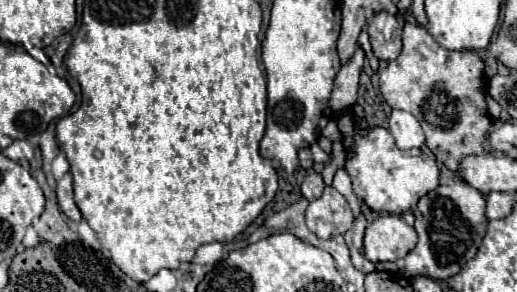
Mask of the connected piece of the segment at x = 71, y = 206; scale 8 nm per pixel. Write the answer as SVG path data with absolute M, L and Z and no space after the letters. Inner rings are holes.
M64 173L62 179L56 181L56 195L58 195L58 205L60 209L66 213L66 217L70 217L72 221L80 221L80 209L74 203L74 193L72 193L72 175Z

